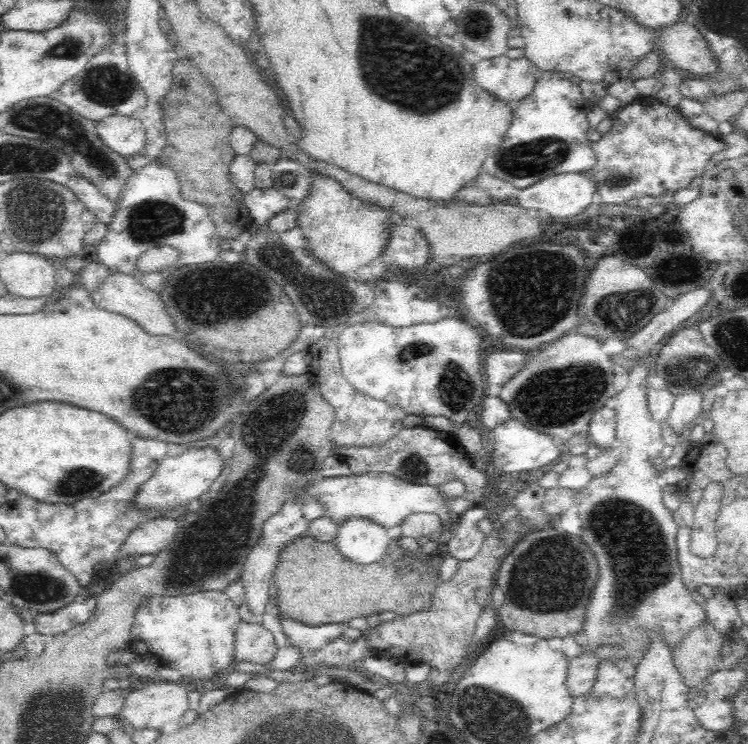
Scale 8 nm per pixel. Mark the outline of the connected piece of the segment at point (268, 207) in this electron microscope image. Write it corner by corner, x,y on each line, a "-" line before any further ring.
254,186
245,194
243,207
248,210
258,226
264,226
271,216
289,207
289,200
273,186
266,188

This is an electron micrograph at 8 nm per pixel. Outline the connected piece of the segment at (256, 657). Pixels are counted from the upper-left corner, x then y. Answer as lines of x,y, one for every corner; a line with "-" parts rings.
241,621
236,630
235,660
250,664
270,664
277,654
272,633
260,624

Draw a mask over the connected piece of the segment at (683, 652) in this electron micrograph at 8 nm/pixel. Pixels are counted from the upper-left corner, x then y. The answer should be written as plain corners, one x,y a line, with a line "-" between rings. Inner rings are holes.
707,621
706,624
694,628
694,630
686,636
686,640
684,640
678,648
674,648
671,654
672,662
674,668
682,677
686,688
689,690
696,688
698,684
706,680
707,676
710,676
713,672
723,667
726,655
725,652
722,651
722,648
726,642
727,639
721,636
721,634
718,634
709,621

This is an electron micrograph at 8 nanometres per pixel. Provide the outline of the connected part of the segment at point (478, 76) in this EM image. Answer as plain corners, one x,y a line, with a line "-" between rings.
506,55
474,62
474,82
500,102
514,107
530,94
540,70
528,59
510,60

